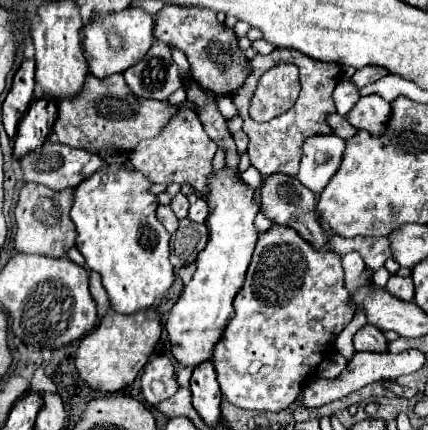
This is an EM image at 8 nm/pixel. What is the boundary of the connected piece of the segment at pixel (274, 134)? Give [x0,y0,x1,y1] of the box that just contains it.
[230,48,342,176]

